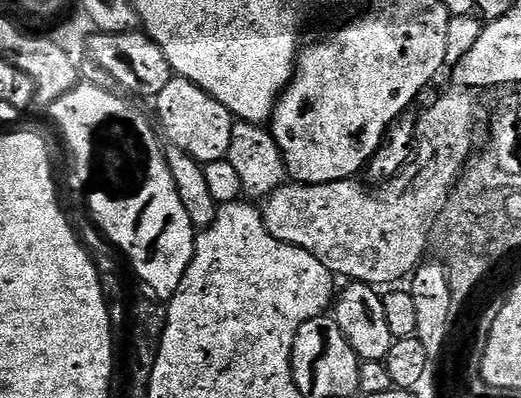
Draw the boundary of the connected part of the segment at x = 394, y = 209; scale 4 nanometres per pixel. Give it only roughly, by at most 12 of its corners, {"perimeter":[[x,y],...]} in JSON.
{"perimeter":[[475,94],[421,119],[414,158],[371,191],[283,185],[278,241],[333,276],[407,280],[473,158]]}

